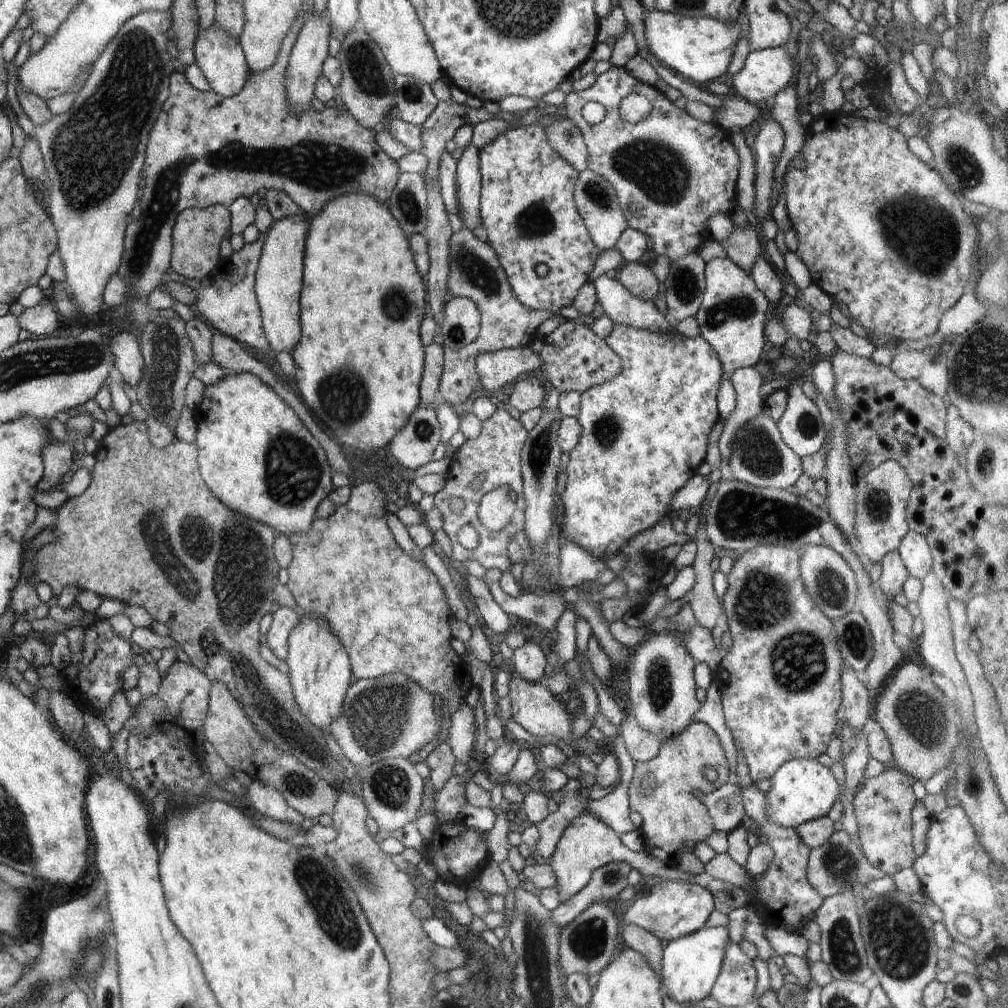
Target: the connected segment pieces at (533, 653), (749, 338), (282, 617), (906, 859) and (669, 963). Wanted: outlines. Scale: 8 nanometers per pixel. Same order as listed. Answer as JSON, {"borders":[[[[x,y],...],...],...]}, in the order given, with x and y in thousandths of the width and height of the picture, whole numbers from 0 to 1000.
{"borders":[[[[523,635],[516,643],[510,644],[507,652],[512,669],[526,677],[539,677],[541,674],[542,652],[536,640]]],[[[710,255],[700,261],[697,297],[690,311],[694,332],[711,349],[716,362],[716,378],[722,378],[729,367],[748,364],[760,341],[759,322],[767,302],[752,288],[745,274],[722,255]]],[[[278,602],[264,628],[265,641],[278,655],[284,657],[286,651],[286,632],[297,617],[297,607],[286,602]]],[[[879,763],[875,768],[857,773],[857,779],[851,782],[846,794],[846,801],[850,812],[851,833],[859,851],[869,860],[882,869],[897,861],[906,861],[910,849],[906,842],[906,825],[904,804],[910,793],[905,784],[907,775],[897,766],[888,763]]],[[[711,920],[696,921],[689,926],[679,928],[659,937],[656,954],[659,988],[680,999],[687,999],[702,989],[711,973],[717,953],[717,944],[722,934],[724,931],[721,921]]]]}

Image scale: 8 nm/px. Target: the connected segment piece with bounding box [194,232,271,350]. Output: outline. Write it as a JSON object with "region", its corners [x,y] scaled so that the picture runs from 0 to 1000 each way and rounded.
{"region":[[[263,231],[251,241],[242,241],[228,256],[210,267],[210,270],[199,278],[198,285],[194,288],[192,308],[200,314],[212,328],[228,332],[232,337],[258,347],[269,347],[266,341],[259,316],[259,308],[255,301],[253,291],[253,272],[260,252]]]}

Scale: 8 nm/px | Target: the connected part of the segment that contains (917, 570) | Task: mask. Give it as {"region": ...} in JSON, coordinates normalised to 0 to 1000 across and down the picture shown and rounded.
{"region":[[[902,526],[893,537],[890,547],[902,571],[915,575],[925,567],[926,552],[922,540],[914,530]]]}

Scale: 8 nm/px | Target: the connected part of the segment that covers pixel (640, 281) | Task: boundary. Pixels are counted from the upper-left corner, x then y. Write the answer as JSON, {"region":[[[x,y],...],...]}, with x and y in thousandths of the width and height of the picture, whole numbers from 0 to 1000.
{"region":[[[623,259],[619,262],[613,274],[613,280],[635,298],[647,299],[653,291],[654,279],[645,266],[633,260]]]}

